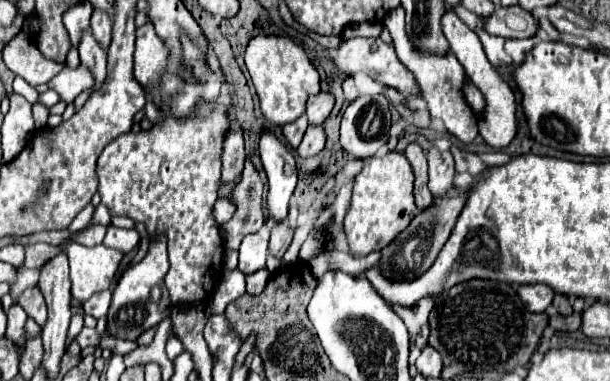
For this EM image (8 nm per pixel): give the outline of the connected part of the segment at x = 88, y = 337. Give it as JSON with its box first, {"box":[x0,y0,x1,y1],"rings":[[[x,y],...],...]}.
{"box":[77,328,103,348],"rings":[[[83,328],[83,332],[77,336],[77,342],[81,344],[81,348],[87,348],[87,346],[99,346],[103,334],[99,334],[97,330],[93,328]]]}

